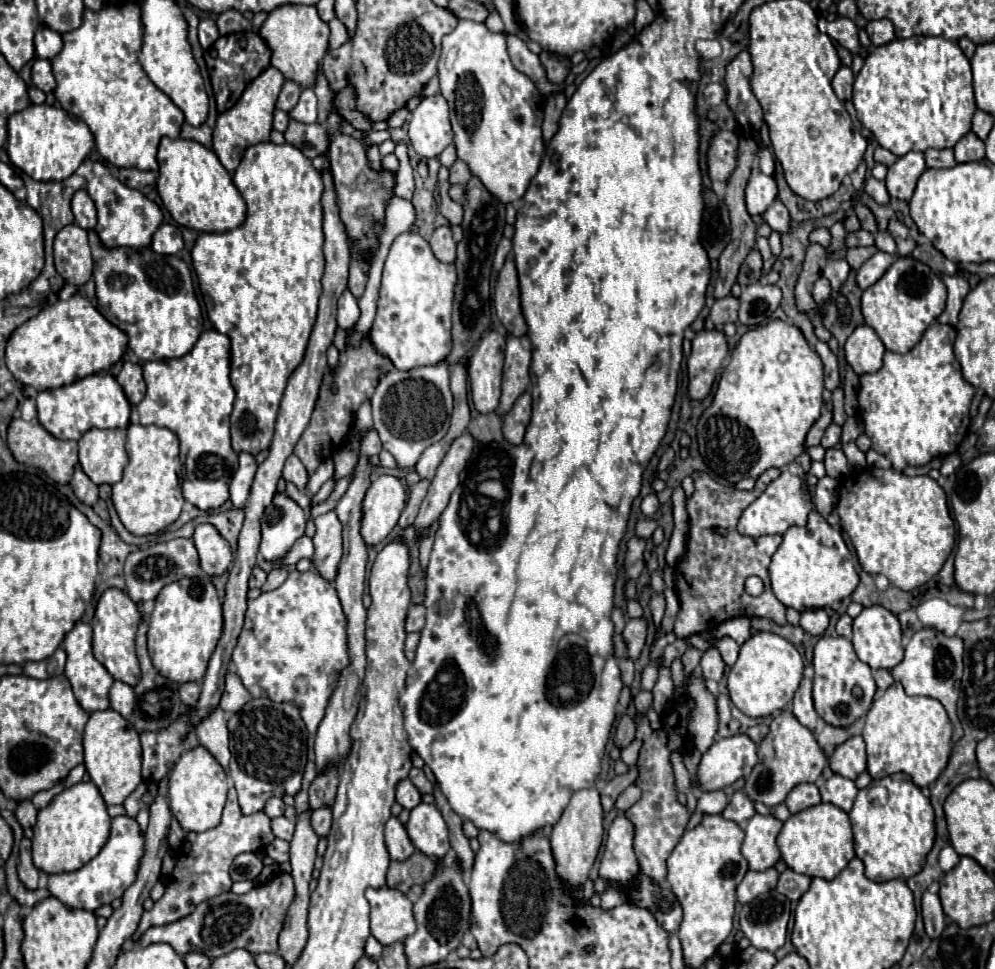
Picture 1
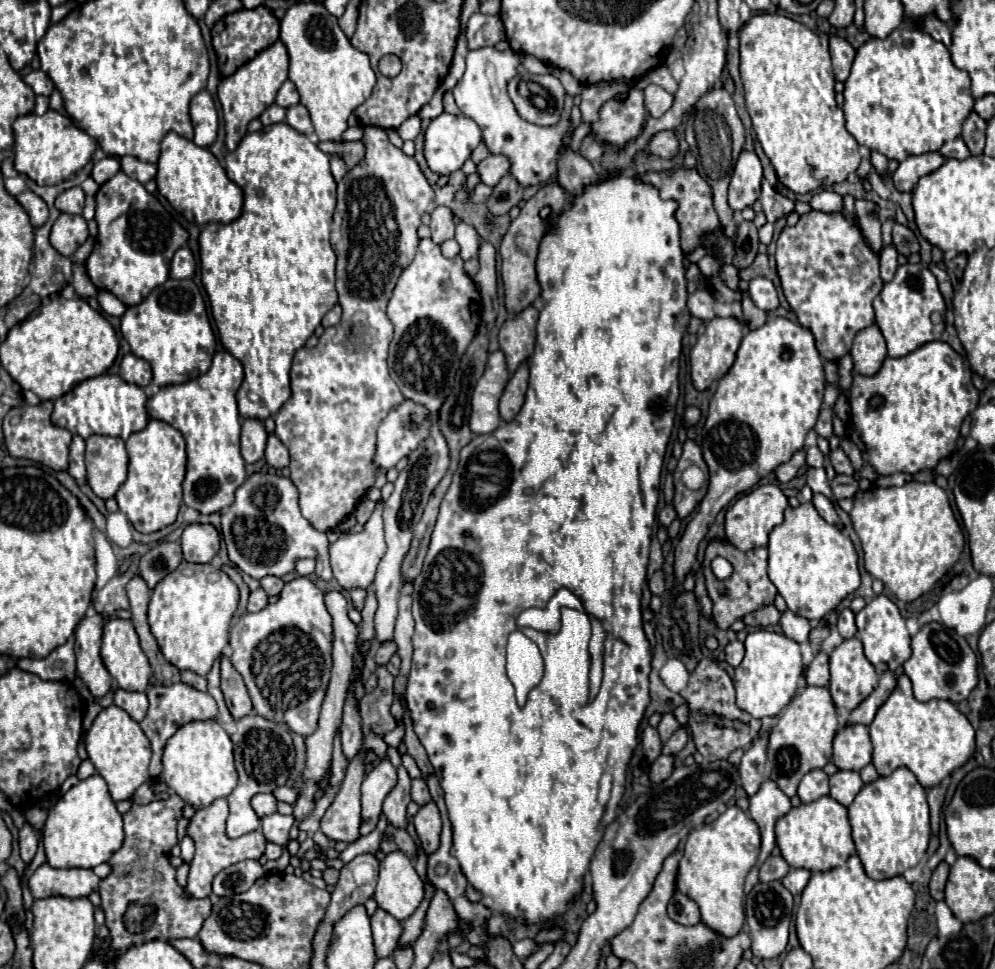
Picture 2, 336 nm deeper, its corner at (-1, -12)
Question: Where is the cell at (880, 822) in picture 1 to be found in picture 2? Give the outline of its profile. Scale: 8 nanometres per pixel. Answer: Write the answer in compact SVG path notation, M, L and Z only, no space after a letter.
M896 768L890 776L864 784L854 802L848 806L852 838L866 874L874 880L884 880L904 874L916 866L926 854L930 840L930 814L926 790L918 784L908 768Z

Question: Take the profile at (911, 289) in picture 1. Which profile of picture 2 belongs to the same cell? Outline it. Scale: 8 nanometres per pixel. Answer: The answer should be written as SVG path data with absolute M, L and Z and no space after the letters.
M904 264L898 268L894 280L884 284L880 296L874 300L876 310L876 324L880 326L886 344L888 344L888 356L906 356L908 352L914 352L918 346L940 340L940 334L944 330L944 324L932 322L932 312L944 314L946 304L938 288L936 276L924 266L924 264Z

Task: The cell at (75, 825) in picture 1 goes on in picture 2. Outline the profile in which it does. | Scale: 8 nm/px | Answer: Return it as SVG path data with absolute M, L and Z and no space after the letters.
M92 774L72 786L50 810L44 824L46 860L54 868L94 868L108 862L122 842L122 816L110 792L106 792L106 782L100 774Z

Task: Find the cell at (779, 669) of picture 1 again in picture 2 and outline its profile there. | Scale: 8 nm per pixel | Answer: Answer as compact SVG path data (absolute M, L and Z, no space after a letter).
M756 630L746 636L746 656L736 668L734 686L736 686L736 704L754 718L778 716L800 686L800 676L804 670L800 644L790 640L784 634Z

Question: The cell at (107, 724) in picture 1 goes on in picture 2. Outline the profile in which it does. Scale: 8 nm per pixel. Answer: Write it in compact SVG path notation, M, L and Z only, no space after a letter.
M114 704L104 708L92 722L90 730L86 732L86 750L96 772L106 780L114 802L130 800L138 790L138 786L142 786L150 778L148 764L150 764L152 750L148 738L144 736L140 724L132 720L128 712L124 712Z

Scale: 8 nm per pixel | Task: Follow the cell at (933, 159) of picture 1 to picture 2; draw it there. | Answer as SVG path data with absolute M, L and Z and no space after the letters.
M956 138L952 142L946 142L942 148L940 148L940 154L944 158L956 158L956 160L966 160L970 156L970 150L968 146L964 144L962 138Z

